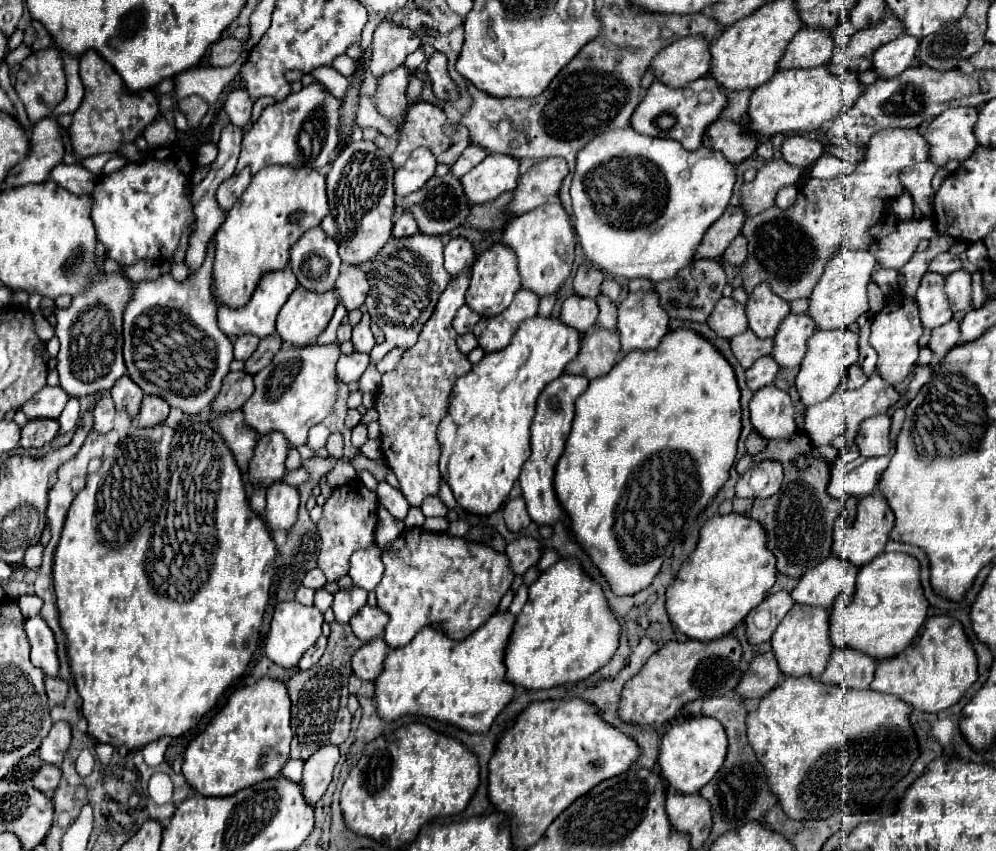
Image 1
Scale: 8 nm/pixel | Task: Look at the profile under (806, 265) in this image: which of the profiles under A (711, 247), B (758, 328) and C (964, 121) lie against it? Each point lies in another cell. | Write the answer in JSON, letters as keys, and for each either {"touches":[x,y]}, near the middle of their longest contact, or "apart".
{"A":{"touches":[743,224]},"B":{"touches":[771,289]},"C":{"touches":[927,143]}}

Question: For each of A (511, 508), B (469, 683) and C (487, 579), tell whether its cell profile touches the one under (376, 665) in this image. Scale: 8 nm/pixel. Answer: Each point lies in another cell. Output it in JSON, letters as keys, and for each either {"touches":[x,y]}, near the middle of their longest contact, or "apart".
{"A":"apart","B":{"touches":[383,666]},"C":{"touches":[386,643]}}

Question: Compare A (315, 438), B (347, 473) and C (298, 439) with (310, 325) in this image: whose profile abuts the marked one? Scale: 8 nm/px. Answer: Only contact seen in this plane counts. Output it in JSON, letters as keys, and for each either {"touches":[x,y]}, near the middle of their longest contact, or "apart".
{"A":"apart","B":"apart","C":{"touches":[297,346]}}

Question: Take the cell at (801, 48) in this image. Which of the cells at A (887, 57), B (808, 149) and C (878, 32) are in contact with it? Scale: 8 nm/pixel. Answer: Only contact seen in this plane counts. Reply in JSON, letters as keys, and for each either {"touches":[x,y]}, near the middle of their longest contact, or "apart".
{"A":"apart","B":"apart","C":{"touches":[833,52]}}

